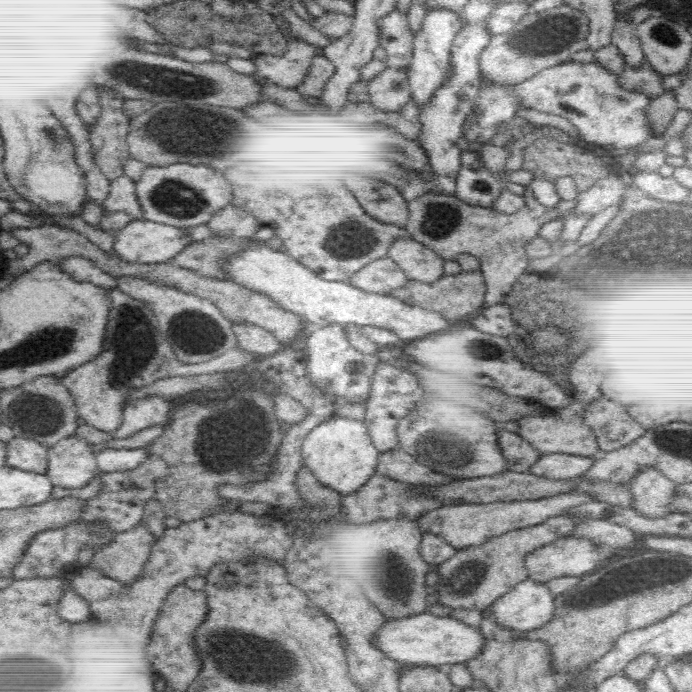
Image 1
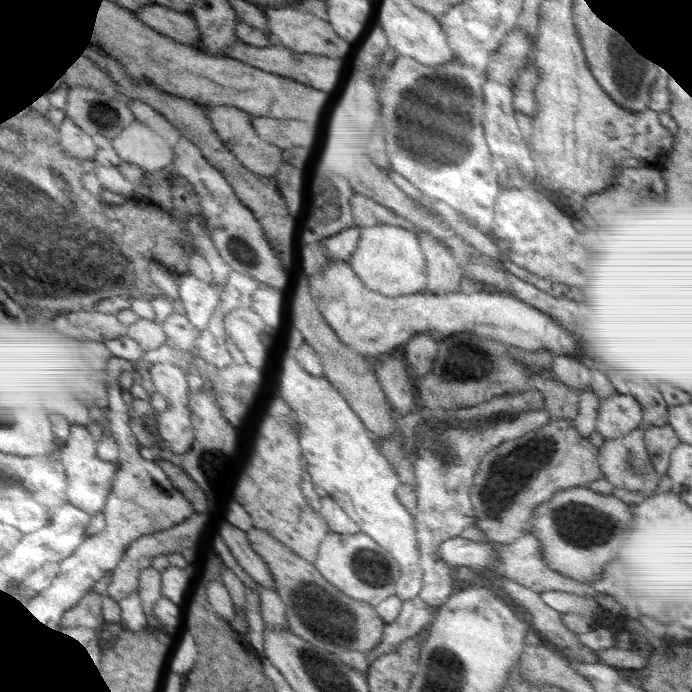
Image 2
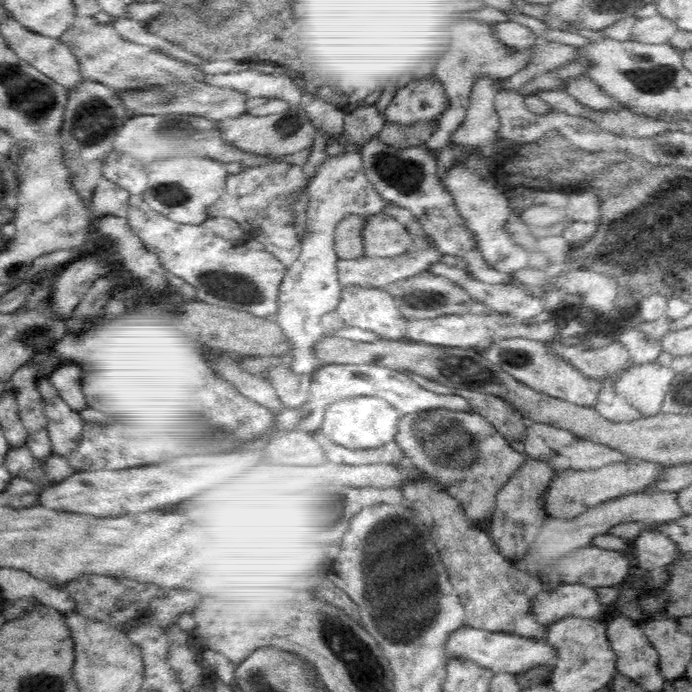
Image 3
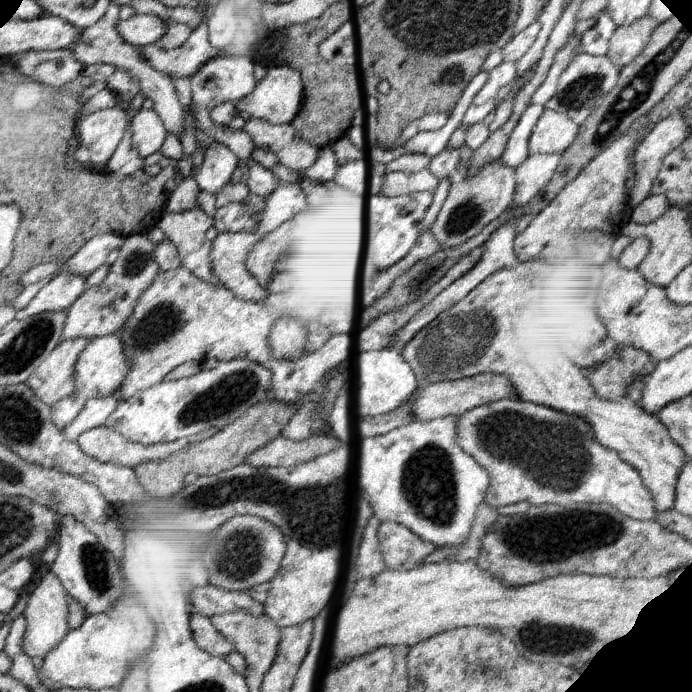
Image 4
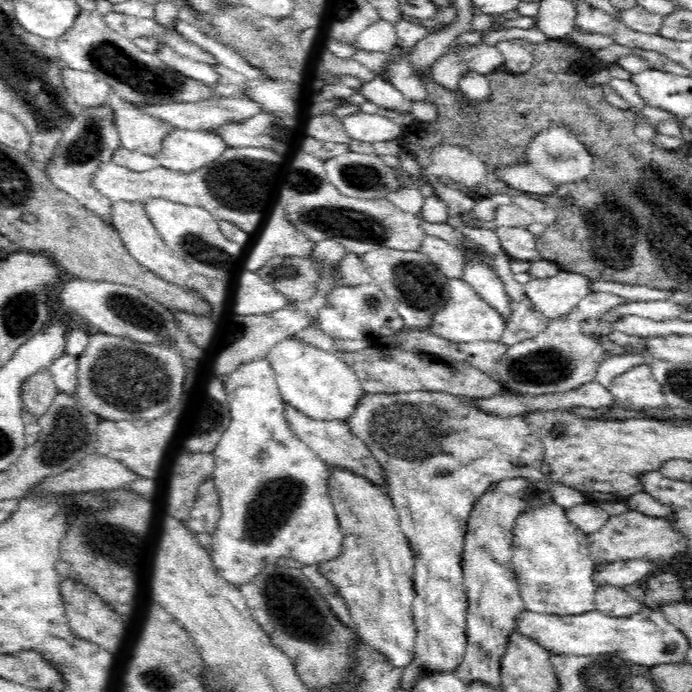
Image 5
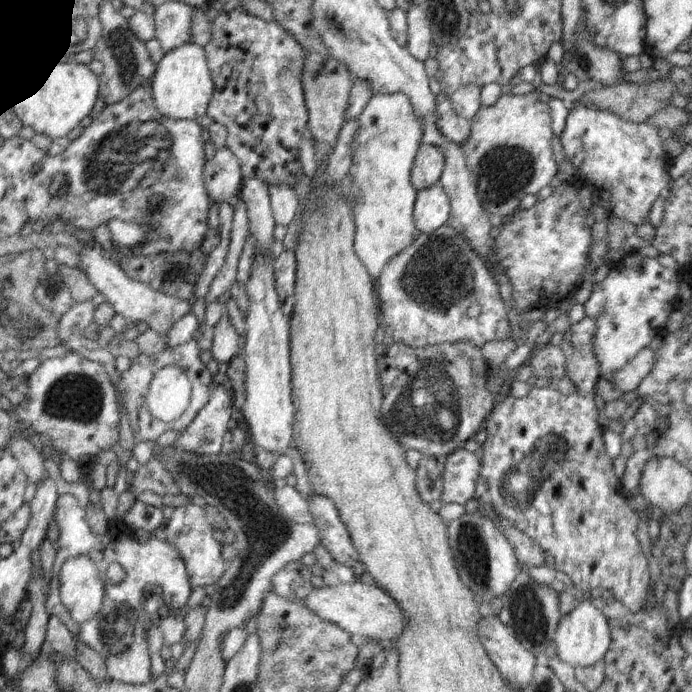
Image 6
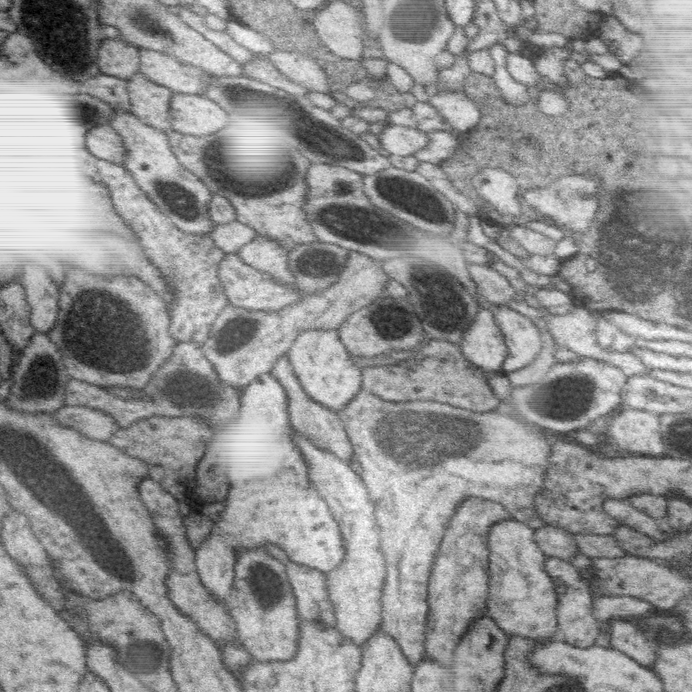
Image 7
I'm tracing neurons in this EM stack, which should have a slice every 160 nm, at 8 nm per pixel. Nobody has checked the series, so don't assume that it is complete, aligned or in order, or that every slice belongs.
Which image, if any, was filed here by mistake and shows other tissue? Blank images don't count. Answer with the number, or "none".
6

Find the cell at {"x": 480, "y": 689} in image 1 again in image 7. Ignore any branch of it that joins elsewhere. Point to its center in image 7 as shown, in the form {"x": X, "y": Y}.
{"x": 420, "y": 459}

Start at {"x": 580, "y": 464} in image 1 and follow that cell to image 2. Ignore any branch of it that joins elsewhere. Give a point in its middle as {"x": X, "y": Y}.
{"x": 284, "y": 134}

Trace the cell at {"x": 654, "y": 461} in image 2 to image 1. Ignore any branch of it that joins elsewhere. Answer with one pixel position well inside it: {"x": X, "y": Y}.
{"x": 27, "y": 455}

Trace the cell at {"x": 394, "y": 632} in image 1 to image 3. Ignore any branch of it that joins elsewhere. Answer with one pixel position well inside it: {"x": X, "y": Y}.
{"x": 503, "y": 653}

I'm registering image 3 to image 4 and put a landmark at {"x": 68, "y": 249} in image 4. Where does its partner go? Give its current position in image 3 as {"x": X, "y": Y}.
{"x": 268, "y": 64}

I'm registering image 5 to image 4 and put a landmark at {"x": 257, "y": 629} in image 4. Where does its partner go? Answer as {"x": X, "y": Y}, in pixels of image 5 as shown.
{"x": 74, "y": 438}

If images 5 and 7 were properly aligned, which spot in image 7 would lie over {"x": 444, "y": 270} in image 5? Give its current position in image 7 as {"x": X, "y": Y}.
{"x": 469, "y": 292}

